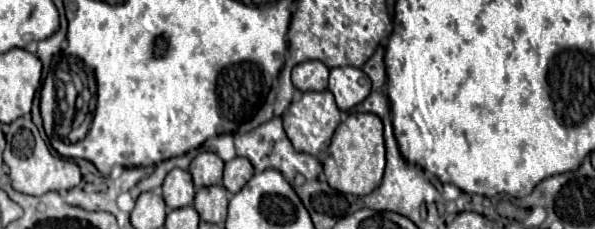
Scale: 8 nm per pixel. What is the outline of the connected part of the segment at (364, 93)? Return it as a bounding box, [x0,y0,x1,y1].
[329,66,371,112]

